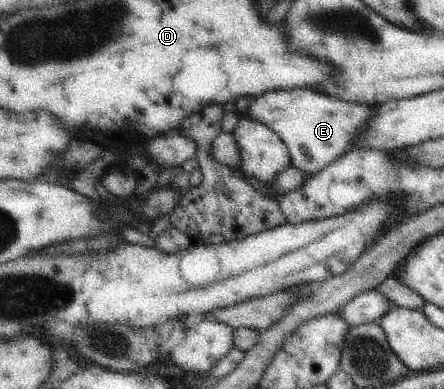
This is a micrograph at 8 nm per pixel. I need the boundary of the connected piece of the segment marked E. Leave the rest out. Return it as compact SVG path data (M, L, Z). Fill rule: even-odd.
M309 88L271 90L241 104L239 117L252 118L268 126L287 145L291 162L303 174L317 174L341 155L355 149L359 132L371 120L373 110L365 104L351 104Z

